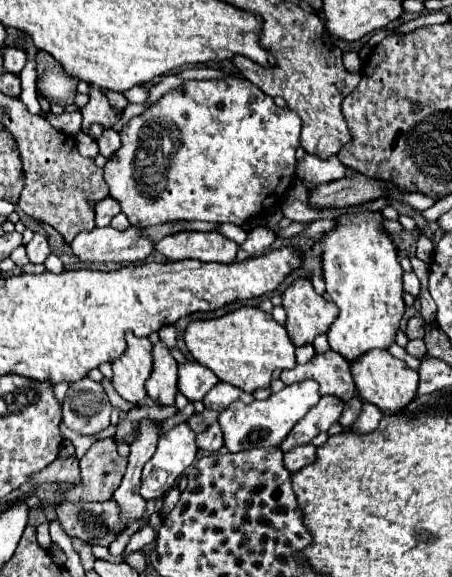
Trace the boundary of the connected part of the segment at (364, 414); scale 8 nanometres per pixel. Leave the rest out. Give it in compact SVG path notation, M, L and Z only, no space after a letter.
M363 403L363 411L361 411L361 417L355 421L353 425L353 431L357 433L363 433L363 431L373 431L379 421L383 419L383 411L379 411L375 405L371 403Z

